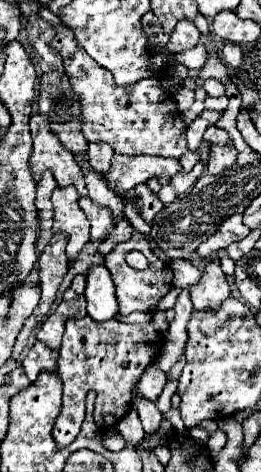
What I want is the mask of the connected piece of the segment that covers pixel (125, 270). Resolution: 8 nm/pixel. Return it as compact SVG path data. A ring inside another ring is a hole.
M133 231L131 239L125 241L125 243L119 243L115 245L115 249L111 253L105 255L105 267L109 269L111 277L113 277L113 283L115 283L115 295L117 295L117 301L119 301L119 313L121 315L129 315L133 311L145 311L145 313L153 313L153 309L157 307L157 303L167 295L167 291L171 289L171 279L173 279L173 271L167 263L163 263L161 259L157 259L149 247L149 243L145 241L145 237L137 231ZM129 251L141 251L147 261L149 261L149 267L145 271L137 271L137 269L131 269L127 263L125 263L125 253Z

